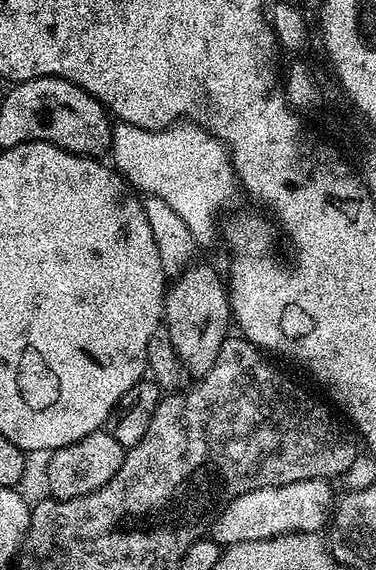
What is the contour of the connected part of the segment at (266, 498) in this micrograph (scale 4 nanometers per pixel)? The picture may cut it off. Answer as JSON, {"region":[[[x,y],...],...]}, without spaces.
{"region":[[[325,478],[302,480],[298,483],[255,488],[231,500],[220,510],[210,526],[210,537],[220,546],[238,542],[261,541],[264,538],[284,536],[288,533],[318,533],[329,520],[334,496]]]}

